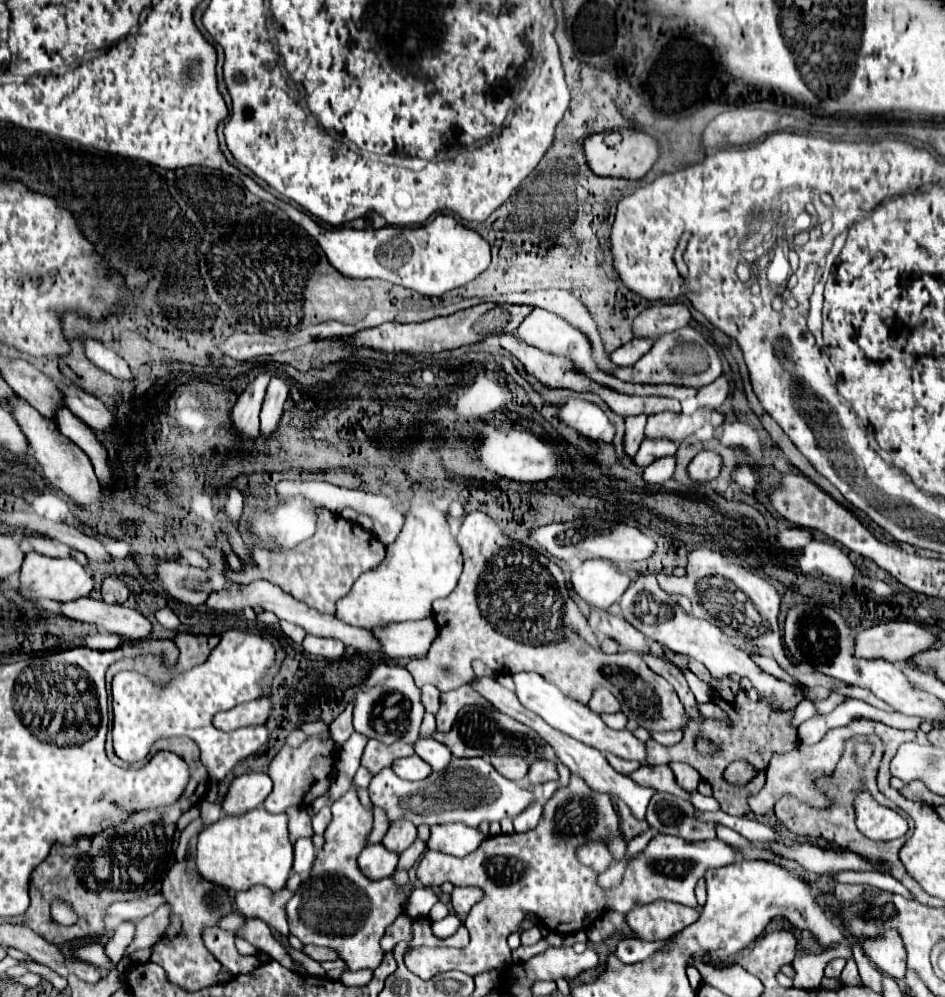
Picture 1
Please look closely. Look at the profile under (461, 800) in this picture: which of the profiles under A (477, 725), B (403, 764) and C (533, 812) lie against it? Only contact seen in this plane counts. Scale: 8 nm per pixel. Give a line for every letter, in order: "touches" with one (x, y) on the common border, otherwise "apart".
A: touches (471, 757)
B: touches (409, 780)
C: touches (526, 809)

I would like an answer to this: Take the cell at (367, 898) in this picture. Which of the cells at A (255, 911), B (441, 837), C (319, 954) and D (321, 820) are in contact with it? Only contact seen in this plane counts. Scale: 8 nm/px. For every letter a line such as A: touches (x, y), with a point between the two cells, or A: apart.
A: touches (285, 914)
B: apart
C: touches (324, 946)
D: touches (330, 821)

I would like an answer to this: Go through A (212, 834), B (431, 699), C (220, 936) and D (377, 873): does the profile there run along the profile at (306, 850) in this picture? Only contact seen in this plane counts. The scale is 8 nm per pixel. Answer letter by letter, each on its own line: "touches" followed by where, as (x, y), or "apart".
A: touches (293, 858)
B: apart
C: apart
D: apart

